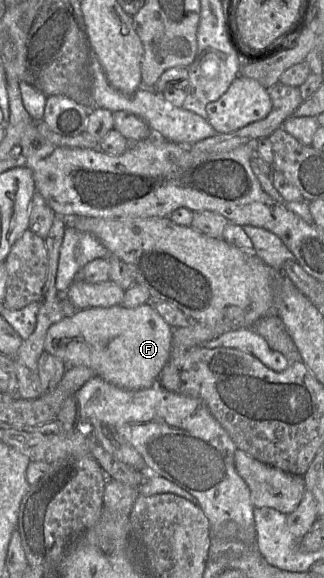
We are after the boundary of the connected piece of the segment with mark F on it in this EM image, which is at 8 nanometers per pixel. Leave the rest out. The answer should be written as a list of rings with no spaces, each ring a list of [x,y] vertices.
[[[122,304],[112,307],[86,308],[77,310],[71,316],[64,317],[59,322],[50,326],[44,341],[44,351],[60,358],[67,367],[85,366],[92,369],[96,376],[123,389],[141,390],[151,387],[158,382],[158,376],[163,366],[169,361],[173,340],[173,328],[157,313],[151,304],[143,304],[134,308],[127,308]]]

